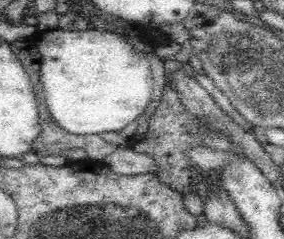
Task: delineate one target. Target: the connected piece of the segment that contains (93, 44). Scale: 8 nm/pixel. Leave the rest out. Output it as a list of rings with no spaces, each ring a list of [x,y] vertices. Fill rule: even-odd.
[[[87,28],[85,30],[51,29],[33,33],[28,39],[39,51],[40,80],[45,104],[50,116],[70,134],[95,135],[103,131],[117,131],[136,121],[151,101],[155,80],[151,76],[151,65],[145,54],[133,48],[119,36],[107,31]]]

